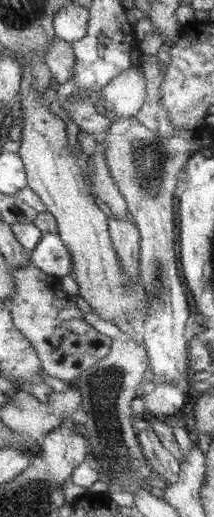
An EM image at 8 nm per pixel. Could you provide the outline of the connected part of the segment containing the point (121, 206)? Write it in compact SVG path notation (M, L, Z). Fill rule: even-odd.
M97 143L97 149L91 156L96 162L95 176L93 178L96 196L112 211L112 216L121 220L128 218L128 201L120 191L119 185L112 177L110 166L104 153L104 145Z

